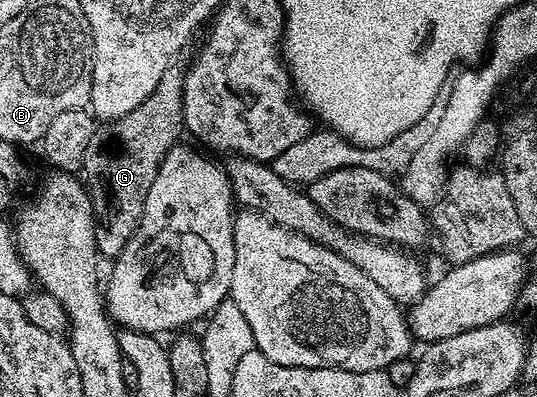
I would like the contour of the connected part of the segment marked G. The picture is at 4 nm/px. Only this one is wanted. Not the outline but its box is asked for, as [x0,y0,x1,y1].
[81,60,187,256]

